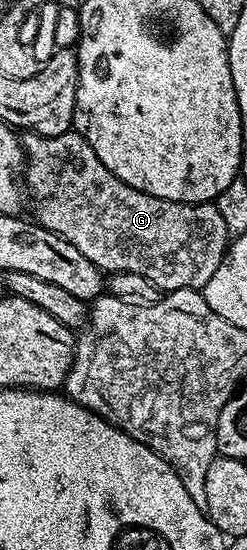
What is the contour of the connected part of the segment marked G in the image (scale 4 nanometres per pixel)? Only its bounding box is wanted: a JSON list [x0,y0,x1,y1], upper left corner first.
[21,129,229,293]

